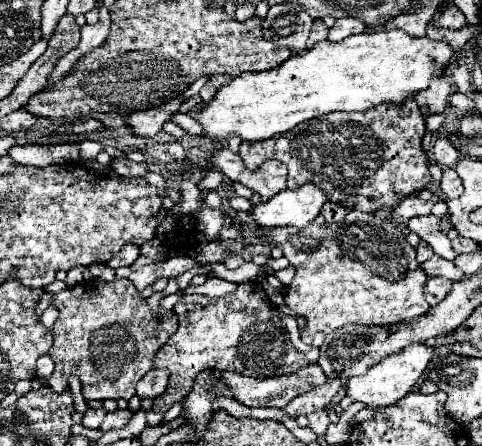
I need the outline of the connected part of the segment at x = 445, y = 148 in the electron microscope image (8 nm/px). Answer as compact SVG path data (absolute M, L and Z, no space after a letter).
M439 137L433 145L433 157L439 167L453 167L455 161L459 161L461 153L449 143L447 137Z

